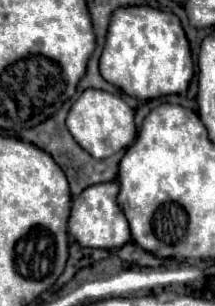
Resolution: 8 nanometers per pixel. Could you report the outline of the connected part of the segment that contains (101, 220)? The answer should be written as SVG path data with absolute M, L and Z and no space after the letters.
M112 181L112 183L92 185L90 189L84 189L78 197L74 197L68 219L68 232L82 247L120 249L132 239L128 221L116 203L116 195L118 195L118 183Z

